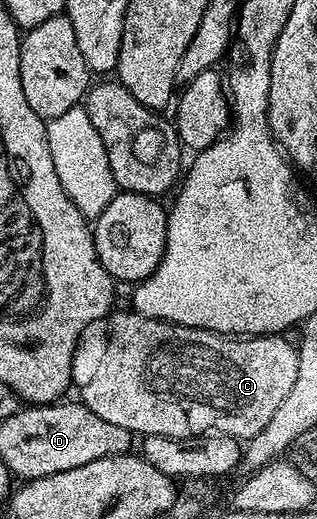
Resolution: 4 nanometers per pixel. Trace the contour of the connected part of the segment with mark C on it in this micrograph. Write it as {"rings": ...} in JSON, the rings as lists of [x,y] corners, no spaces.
{"rings":[[[117,311],[111,315],[110,320],[116,324],[116,336],[110,334],[112,348],[108,348],[108,356],[104,356],[104,364],[100,364],[100,372],[96,372],[96,380],[88,384],[88,396],[81,400],[90,411],[98,414],[100,418],[111,422],[116,426],[122,426],[128,432],[140,436],[199,436],[201,434],[223,434],[233,438],[250,438],[270,422],[274,410],[282,406],[286,394],[290,394],[290,389],[294,386],[294,378],[298,378],[298,351],[295,347],[283,341],[280,334],[270,336],[250,336],[247,338],[237,338],[235,336],[225,336],[218,332],[207,332],[204,328],[187,328],[181,324],[171,325],[167,321],[146,319],[135,312]]]}

